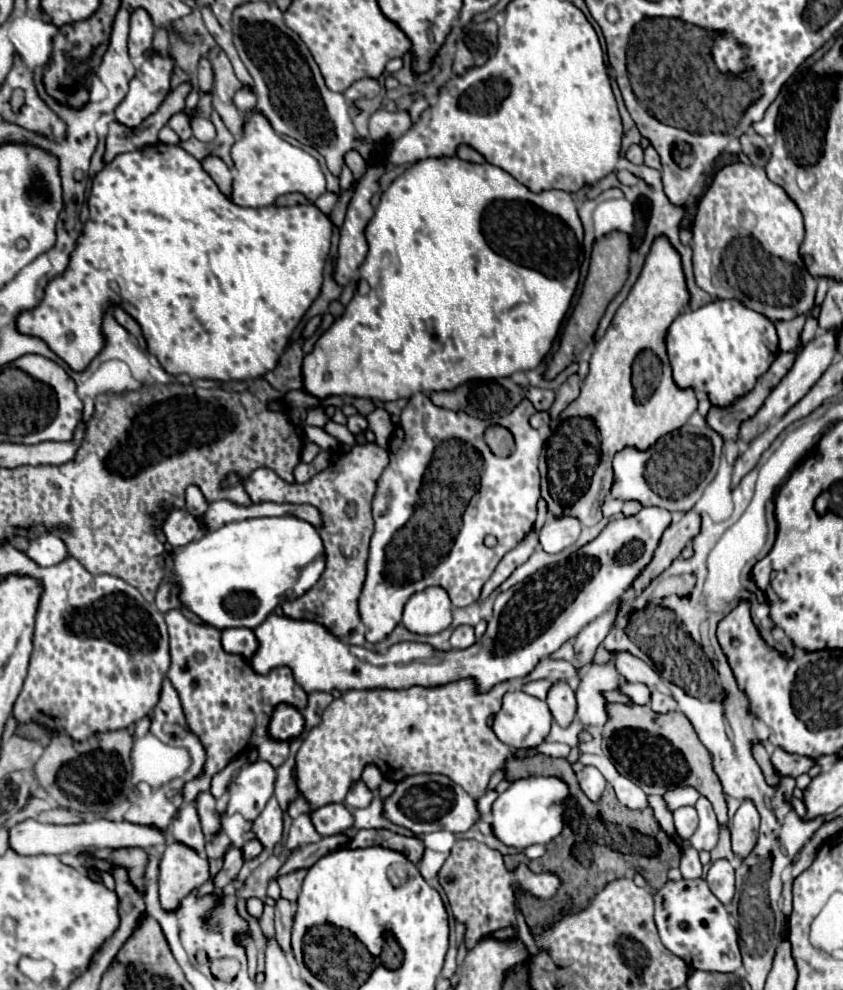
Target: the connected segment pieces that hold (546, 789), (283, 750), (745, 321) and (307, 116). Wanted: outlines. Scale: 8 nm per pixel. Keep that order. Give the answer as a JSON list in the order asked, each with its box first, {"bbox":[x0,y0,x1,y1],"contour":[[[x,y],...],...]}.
[{"bbox":[491,777,567,849],"contour":[[[527,777],[511,783],[491,805],[491,831],[507,847],[525,849],[535,843],[549,843],[563,829],[563,813],[567,801],[567,785],[555,777]]]},{"bbox":[165,609,307,801],"contour":[[[179,609],[165,613],[165,623],[171,653],[167,677],[181,699],[187,729],[199,737],[207,755],[203,773],[183,785],[183,799],[191,801],[199,791],[209,791],[211,777],[247,749],[257,749],[261,761],[279,769],[289,755],[289,741],[269,737],[267,727],[271,723],[271,715],[281,703],[299,711],[307,707],[307,693],[293,681],[291,671],[287,671],[287,667],[279,667],[269,675],[257,675],[245,657],[223,651],[219,629],[211,625],[195,625]]]},{"bbox":[667,301,779,403],"contour":[[[713,301],[699,311],[681,313],[667,333],[667,353],[673,367],[673,379],[679,387],[693,387],[695,391],[705,391],[711,403],[731,403],[739,395],[751,391],[757,379],[771,367],[775,357],[779,355],[779,341],[775,333],[775,325],[765,315],[743,307],[739,301]]]},{"bbox":[233,1,373,177],"contour":[[[253,1],[237,7],[233,11],[233,43],[243,65],[253,77],[259,97],[257,107],[279,135],[287,135],[303,145],[315,147],[325,157],[327,167],[335,177],[341,175],[343,155],[349,149],[357,149],[365,159],[371,159],[373,149],[359,141],[351,123],[347,99],[343,93],[327,89],[313,55],[301,37],[285,25],[283,13],[277,5]]]}]

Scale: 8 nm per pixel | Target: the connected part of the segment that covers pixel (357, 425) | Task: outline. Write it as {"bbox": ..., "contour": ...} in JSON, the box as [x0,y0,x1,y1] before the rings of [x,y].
{"bbox":[347,415,367,435],"contour":[[[351,415],[351,417],[347,417],[347,429],[353,435],[359,435],[367,429],[367,419],[363,415]]]}

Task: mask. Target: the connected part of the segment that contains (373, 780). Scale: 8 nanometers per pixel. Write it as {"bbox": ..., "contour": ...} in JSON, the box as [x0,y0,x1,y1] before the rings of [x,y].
{"bbox":[361,765,383,791],"contour":[[[365,765],[363,773],[361,773],[361,779],[367,783],[367,787],[369,787],[371,791],[375,791],[375,789],[379,787],[379,783],[383,781],[383,773],[381,773],[379,767],[375,767],[375,765]]]}

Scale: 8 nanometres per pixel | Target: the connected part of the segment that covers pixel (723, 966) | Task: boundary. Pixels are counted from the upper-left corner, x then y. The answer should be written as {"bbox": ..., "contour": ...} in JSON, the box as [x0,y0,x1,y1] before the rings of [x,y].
{"bbox":[653,877,741,973],"contour":[[[703,877],[667,881],[657,893],[653,893],[653,899],[659,937],[673,955],[681,957],[693,969],[719,973],[733,973],[741,969],[737,931],[723,903],[715,899]]]}

